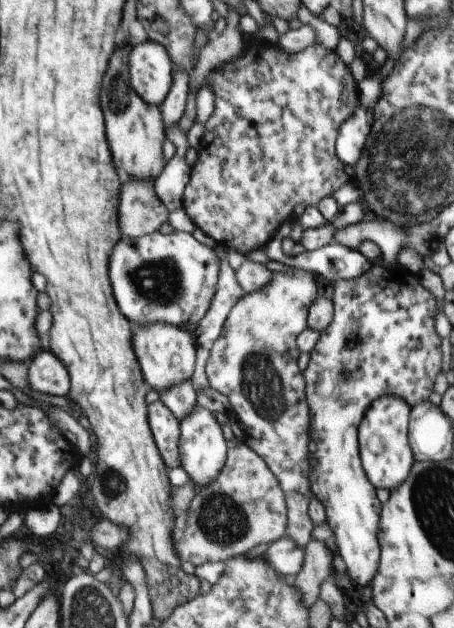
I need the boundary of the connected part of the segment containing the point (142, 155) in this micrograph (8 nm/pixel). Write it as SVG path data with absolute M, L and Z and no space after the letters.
M132 43L121 44L115 48L103 78L101 110L105 114L105 130L113 164L119 174L133 180L155 180L163 172L167 161L163 154L166 129L160 107L147 104L133 90L129 74L129 52L133 46Z

